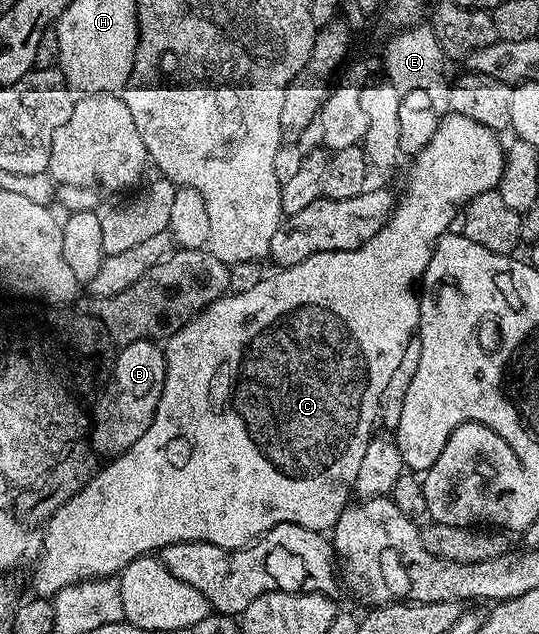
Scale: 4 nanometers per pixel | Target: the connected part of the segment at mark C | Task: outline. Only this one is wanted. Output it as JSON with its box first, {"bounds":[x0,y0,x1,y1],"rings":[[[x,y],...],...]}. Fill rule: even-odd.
{"bounds":[33,112,506,599],"rings":[[[447,112],[438,122],[438,130],[432,137],[432,143],[428,143],[428,147],[424,147],[424,151],[420,151],[409,162],[406,194],[397,198],[393,214],[384,223],[384,227],[380,227],[378,234],[368,239],[368,243],[352,251],[317,253],[290,269],[279,268],[274,271],[278,273],[271,272],[260,283],[256,283],[256,287],[230,293],[219,301],[214,301],[202,313],[197,313],[188,324],[180,327],[180,331],[173,333],[164,345],[164,391],[160,395],[160,403],[148,431],[144,431],[144,435],[140,435],[140,439],[136,439],[136,443],[132,443],[128,451],[117,454],[111,460],[114,461],[111,465],[103,464],[94,478],[45,522],[42,554],[34,565],[33,592],[37,596],[50,599],[69,585],[93,578],[113,578],[121,574],[122,569],[136,558],[157,554],[172,543],[203,541],[225,549],[242,549],[280,523],[296,523],[300,527],[319,531],[333,530],[338,516],[345,511],[351,500],[356,475],[360,471],[361,461],[364,460],[364,451],[368,451],[368,443],[375,432],[373,429],[374,425],[376,429],[376,422],[379,420],[380,395],[384,395],[388,378],[392,371],[396,371],[408,343],[415,340],[420,319],[419,290],[416,286],[428,267],[428,259],[432,259],[432,251],[438,246],[438,240],[453,226],[450,225],[453,221],[455,224],[467,203],[476,195],[498,187],[498,180],[502,177],[506,163],[504,145],[503,142],[498,142],[498,137],[495,130],[484,127],[484,123],[476,123],[476,119]]]}

